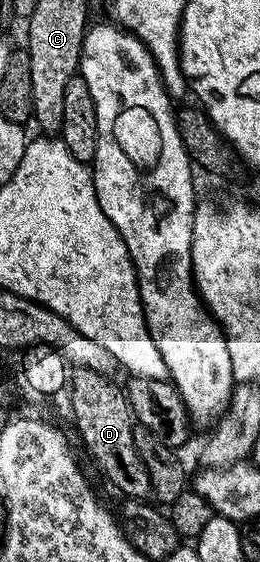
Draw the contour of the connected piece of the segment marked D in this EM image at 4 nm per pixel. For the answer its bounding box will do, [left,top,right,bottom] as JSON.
[70,368,151,499]

